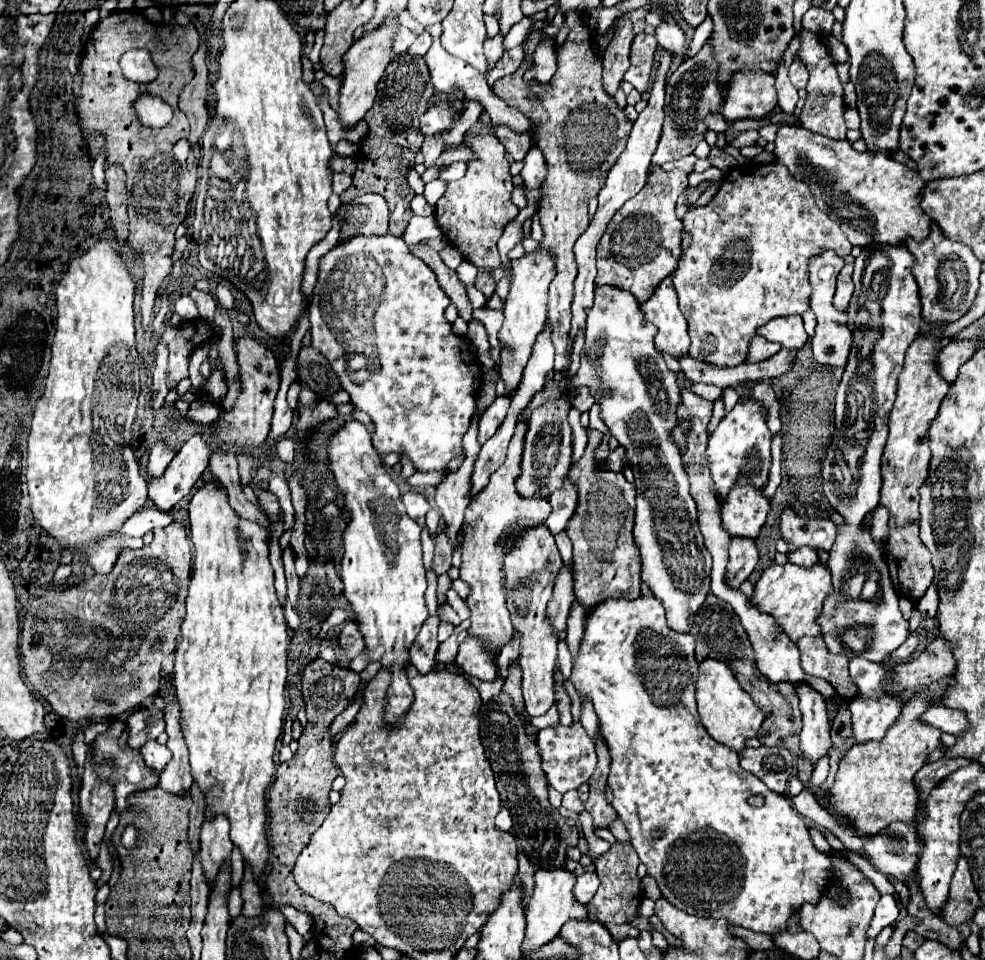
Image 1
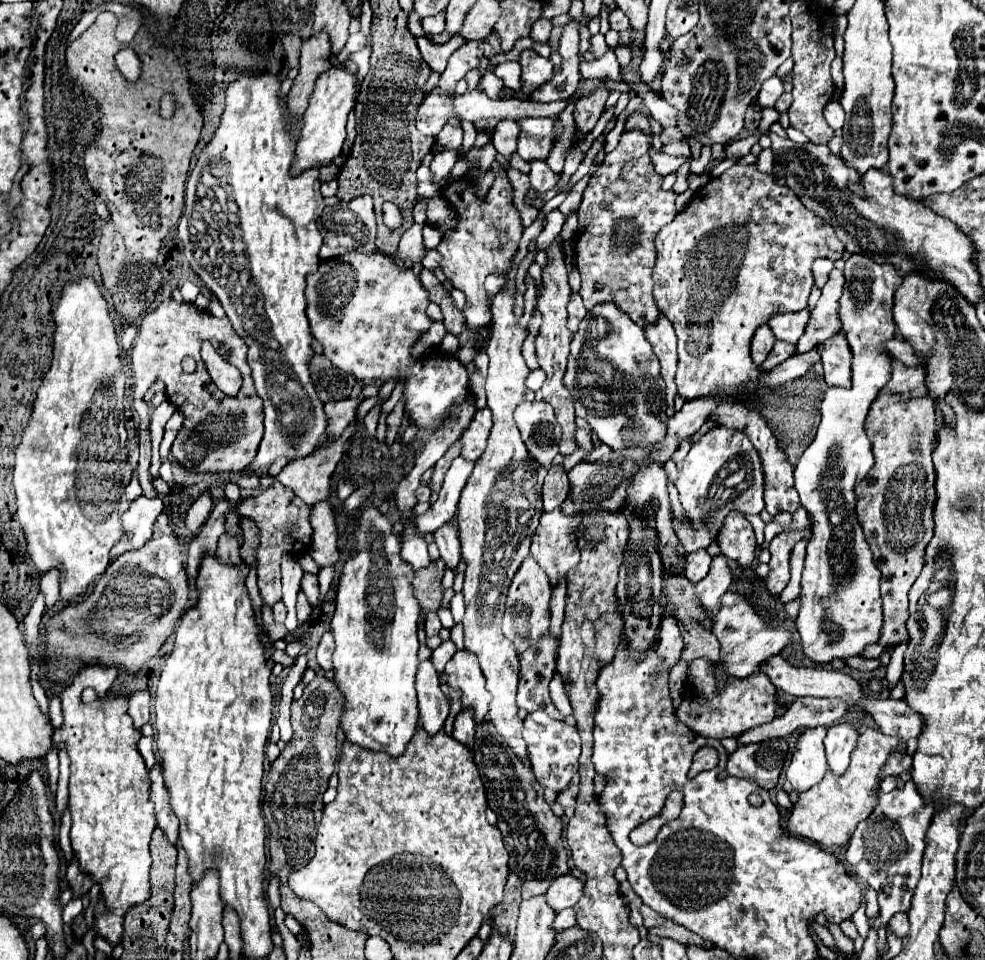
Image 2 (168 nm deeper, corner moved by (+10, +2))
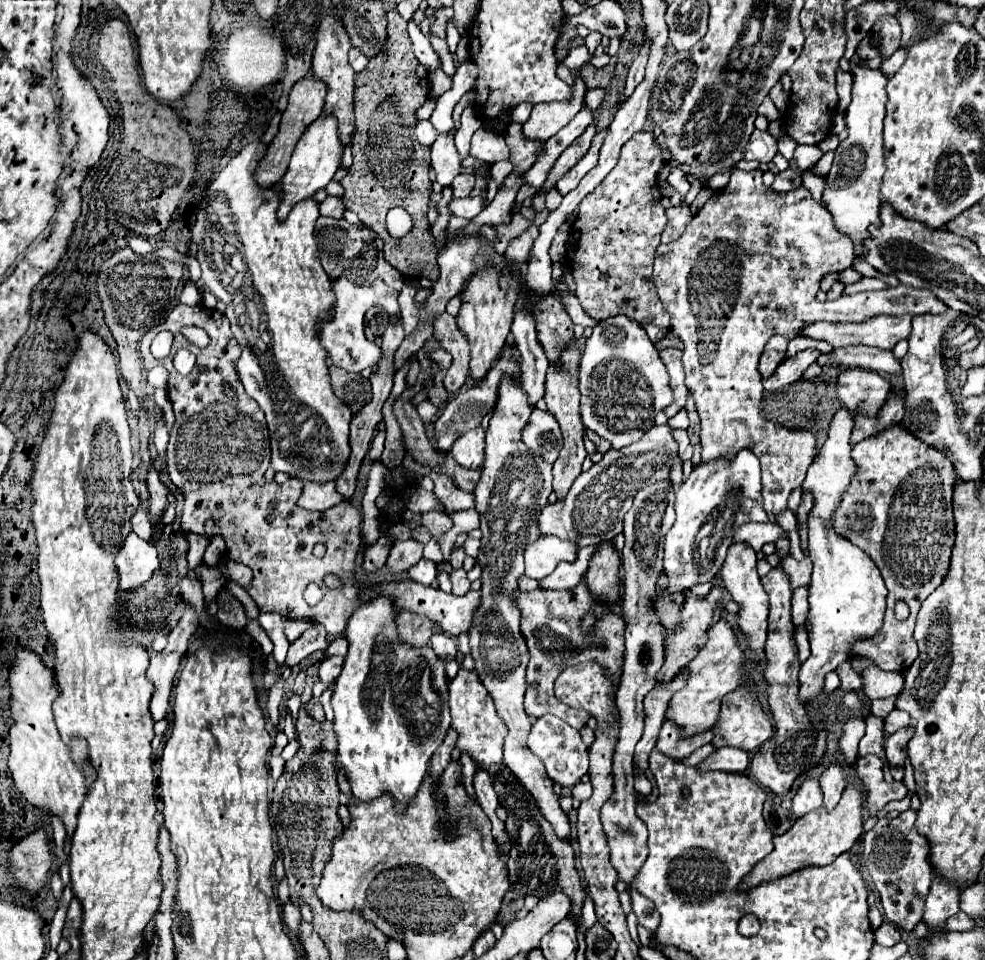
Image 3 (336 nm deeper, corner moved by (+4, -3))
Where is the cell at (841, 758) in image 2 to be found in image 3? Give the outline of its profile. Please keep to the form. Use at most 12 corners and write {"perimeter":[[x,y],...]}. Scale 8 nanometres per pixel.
{"perimeter":[[830,761],[820,777],[824,805],[832,809],[846,787],[844,763]]}

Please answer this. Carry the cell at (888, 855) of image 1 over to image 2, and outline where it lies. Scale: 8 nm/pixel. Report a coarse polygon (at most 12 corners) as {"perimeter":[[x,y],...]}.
{"perimeter":[[880,794],[846,852],[878,894],[878,931],[908,912],[934,806]]}

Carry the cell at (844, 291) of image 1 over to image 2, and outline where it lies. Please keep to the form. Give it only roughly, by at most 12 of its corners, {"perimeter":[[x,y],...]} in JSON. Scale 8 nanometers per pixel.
{"perimeter":[[832,270],[796,354],[810,352],[840,330],[844,274]]}

